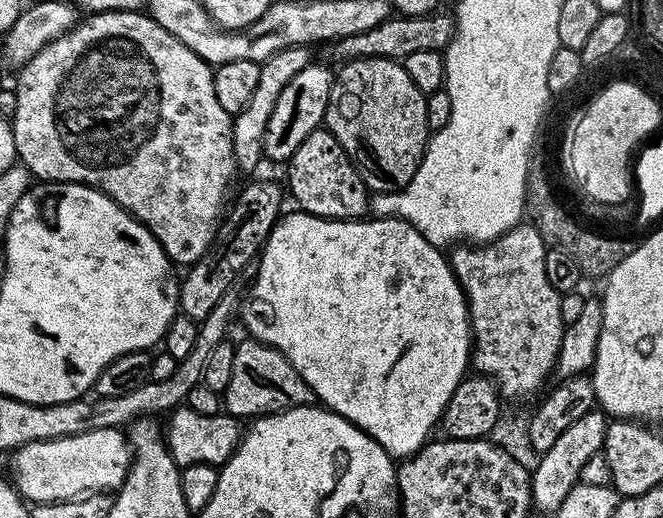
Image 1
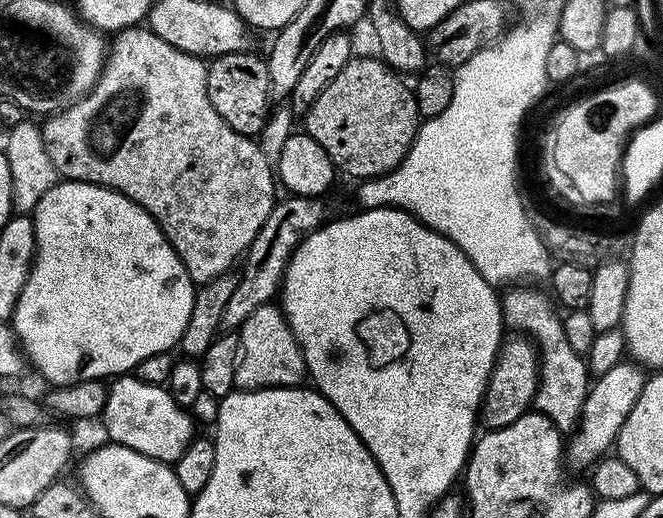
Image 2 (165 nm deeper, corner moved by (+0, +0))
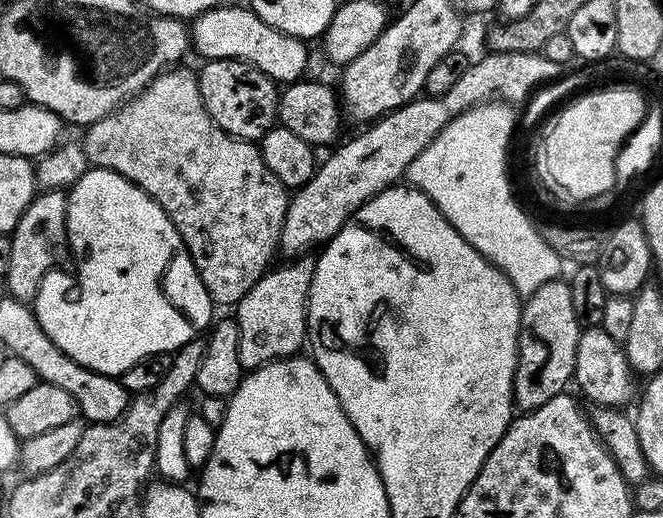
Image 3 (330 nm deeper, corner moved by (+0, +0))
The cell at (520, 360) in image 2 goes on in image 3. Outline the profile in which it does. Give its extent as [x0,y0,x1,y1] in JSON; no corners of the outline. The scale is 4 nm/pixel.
[512,278,581,413]

